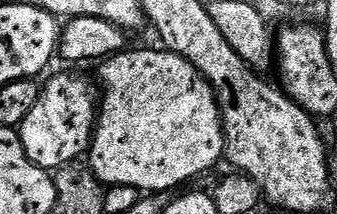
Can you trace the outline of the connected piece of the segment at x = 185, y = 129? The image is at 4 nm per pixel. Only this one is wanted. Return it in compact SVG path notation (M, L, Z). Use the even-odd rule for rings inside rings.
M127 49L110 56L101 64L102 87L106 92L101 92L100 95L100 114L96 120L94 140L90 143L88 165L94 170L94 176L106 187L128 185L129 187L135 187L140 193L170 193L173 192L173 187L178 187L181 183L186 183L189 179L194 179L197 175L212 170L218 162L223 162L226 150L226 135L222 132L222 114L218 108L218 102L214 100L214 91L210 88L210 83L184 57L165 49L157 50L133 51L133 49Z

